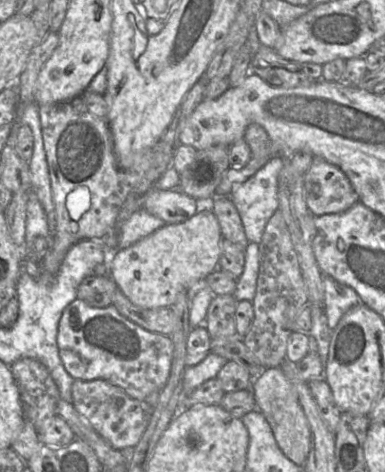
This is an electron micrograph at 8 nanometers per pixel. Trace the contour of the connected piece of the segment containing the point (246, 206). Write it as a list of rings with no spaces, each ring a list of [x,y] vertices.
[[[278,155],[271,156],[252,177],[235,187],[230,194],[250,243],[260,243],[267,222],[279,209],[278,175],[284,161]]]

